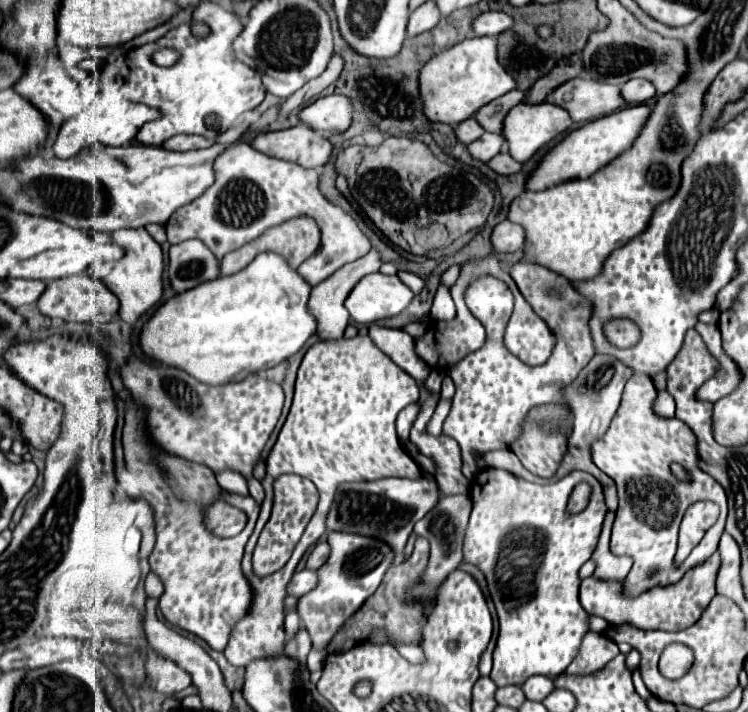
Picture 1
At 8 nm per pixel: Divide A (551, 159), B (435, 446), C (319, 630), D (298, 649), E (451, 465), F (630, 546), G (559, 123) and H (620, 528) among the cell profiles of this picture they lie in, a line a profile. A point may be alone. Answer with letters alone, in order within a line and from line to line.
A
B E
C
D
F H
G

